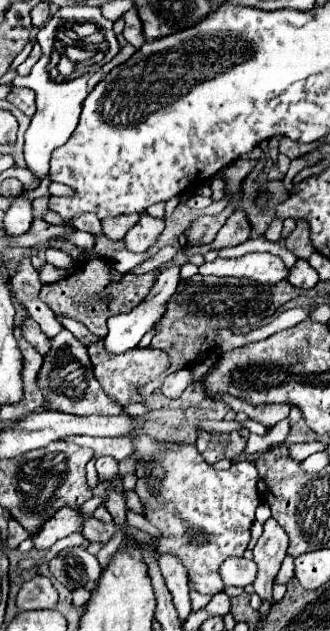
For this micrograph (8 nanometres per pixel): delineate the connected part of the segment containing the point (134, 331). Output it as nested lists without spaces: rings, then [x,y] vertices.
[[[175,265],[165,267],[165,271],[157,277],[155,285],[151,287],[151,293],[147,295],[145,301],[141,301],[141,305],[137,305],[133,311],[129,311],[129,313],[125,313],[125,315],[115,315],[115,317],[108,319],[105,349],[107,349],[109,353],[125,353],[125,351],[137,347],[139,341],[141,341],[141,337],[143,337],[143,335],[163,317],[163,313],[167,311],[167,301],[169,301],[171,295],[175,293],[177,285],[179,285],[179,267],[175,267]]]

